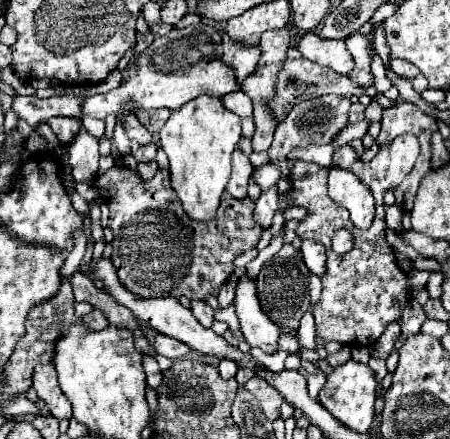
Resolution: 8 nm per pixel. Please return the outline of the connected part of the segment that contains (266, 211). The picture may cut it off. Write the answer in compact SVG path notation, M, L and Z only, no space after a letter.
M270 188L266 192L260 194L260 198L256 200L256 210L254 210L254 220L264 228L268 230L270 224L272 224L272 218L274 218L274 212L278 210L278 192L276 188Z

